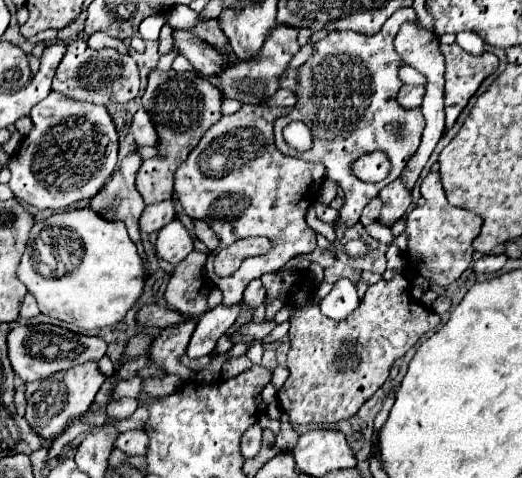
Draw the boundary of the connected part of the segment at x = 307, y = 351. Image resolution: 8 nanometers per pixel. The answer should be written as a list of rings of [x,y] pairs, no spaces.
[[[285,268],[279,272],[269,272],[261,276],[263,286],[267,288],[267,304],[281,294],[285,296],[285,306],[291,310],[291,350],[287,354],[289,362],[289,378],[285,380],[285,386],[279,390],[279,402],[281,408],[291,416],[291,424],[335,424],[339,420],[351,418],[389,378],[389,368],[393,364],[393,358],[401,358],[421,336],[435,330],[439,326],[439,314],[425,308],[421,302],[415,302],[409,298],[411,284],[405,276],[395,276],[393,280],[381,280],[368,287],[363,300],[351,316],[345,320],[331,320],[321,314],[319,302],[315,302],[315,284],[297,268]]]

